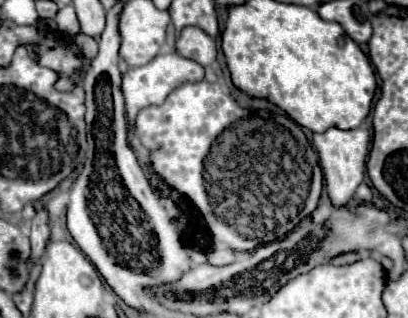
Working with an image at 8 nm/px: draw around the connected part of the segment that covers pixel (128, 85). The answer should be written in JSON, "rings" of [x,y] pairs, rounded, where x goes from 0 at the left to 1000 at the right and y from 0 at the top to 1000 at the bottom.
{"rings":[[[414,167],[414,173],[385,173],[375,192],[365,192],[360,204],[346,211],[321,211],[311,217],[311,230],[301,230],[301,261],[297,261],[297,286],[306,305],[306,343],[311,343],[311,368],[316,381],[331,381],[336,355],[355,336],[370,330],[395,330],[409,299],[439,274],[453,255],[493,255],[498,248],[498,211],[468,186],[449,186],[434,167]]]}

